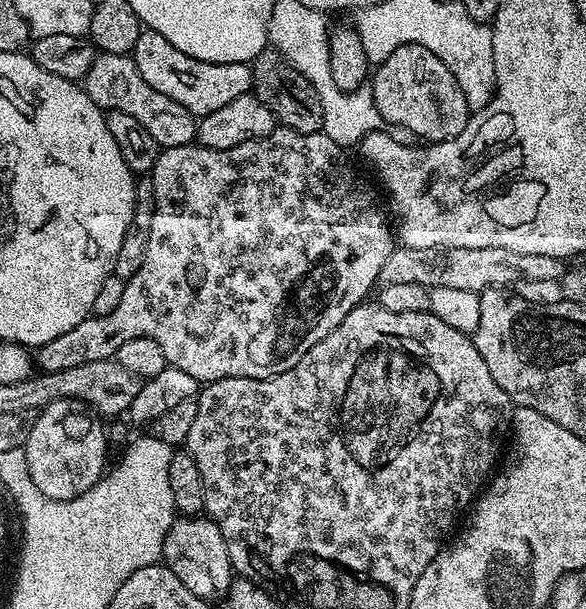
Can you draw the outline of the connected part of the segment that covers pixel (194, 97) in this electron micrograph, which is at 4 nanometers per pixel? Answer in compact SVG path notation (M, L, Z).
M151 30L141 31L130 55L138 66L138 74L142 74L142 78L146 78L146 82L150 82L158 94L174 98L178 106L186 106L186 110L190 110L190 114L197 118L214 114L214 110L234 102L234 98L242 98L252 92L251 63L206 62L190 58L190 54L182 54L178 46L170 46L162 34Z

